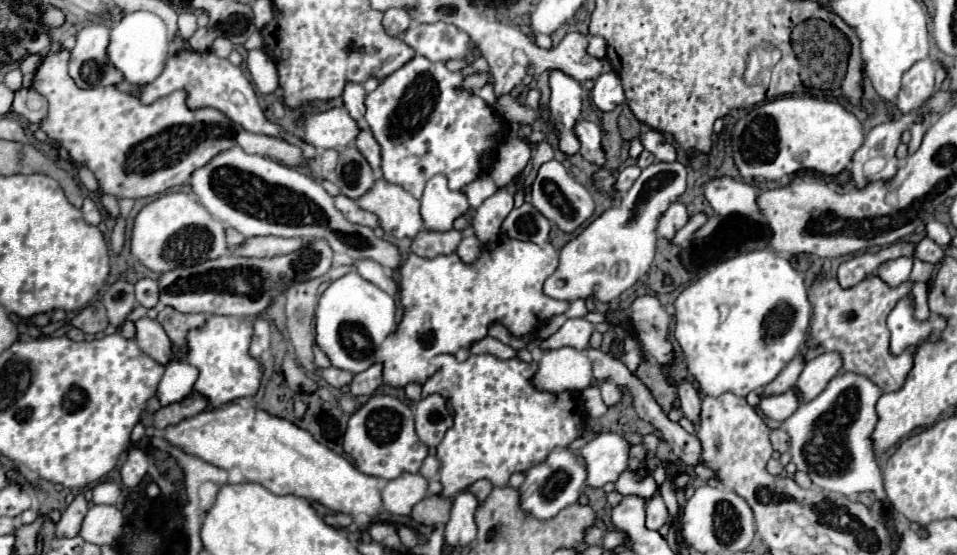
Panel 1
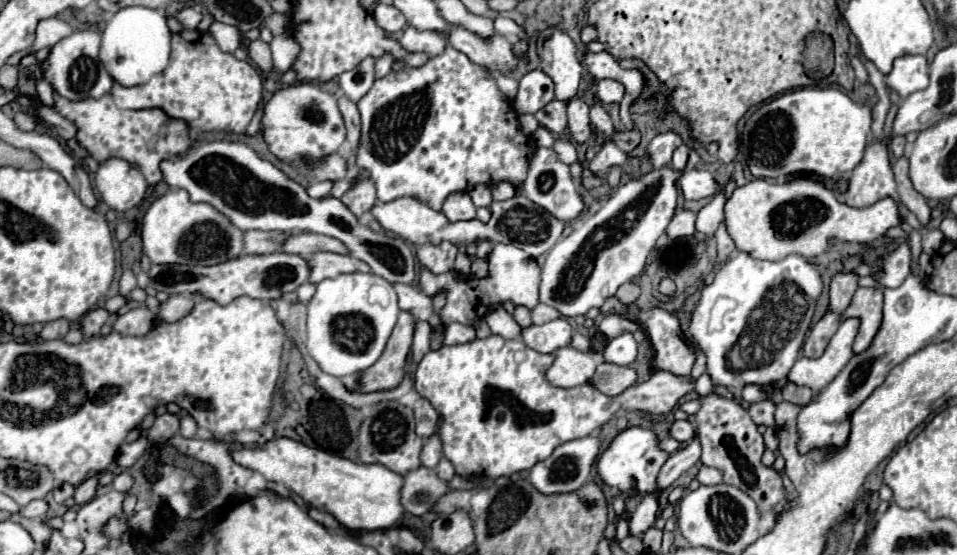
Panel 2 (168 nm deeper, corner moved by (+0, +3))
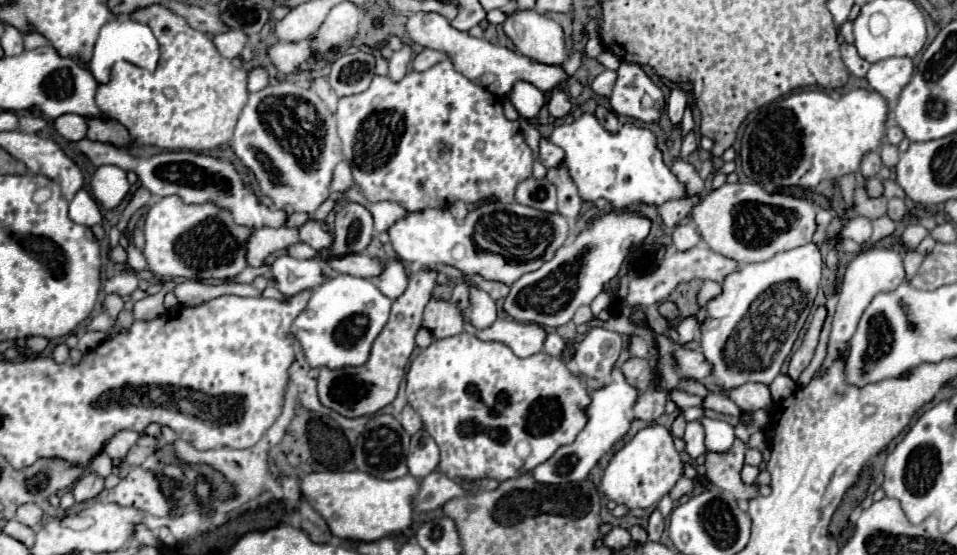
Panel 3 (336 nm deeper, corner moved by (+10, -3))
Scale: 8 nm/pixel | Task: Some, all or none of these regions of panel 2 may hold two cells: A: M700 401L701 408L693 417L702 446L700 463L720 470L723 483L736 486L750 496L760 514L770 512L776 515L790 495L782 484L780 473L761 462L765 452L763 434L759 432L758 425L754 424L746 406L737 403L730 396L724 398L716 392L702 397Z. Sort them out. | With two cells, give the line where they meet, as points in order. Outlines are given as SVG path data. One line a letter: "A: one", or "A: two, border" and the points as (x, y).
A: one

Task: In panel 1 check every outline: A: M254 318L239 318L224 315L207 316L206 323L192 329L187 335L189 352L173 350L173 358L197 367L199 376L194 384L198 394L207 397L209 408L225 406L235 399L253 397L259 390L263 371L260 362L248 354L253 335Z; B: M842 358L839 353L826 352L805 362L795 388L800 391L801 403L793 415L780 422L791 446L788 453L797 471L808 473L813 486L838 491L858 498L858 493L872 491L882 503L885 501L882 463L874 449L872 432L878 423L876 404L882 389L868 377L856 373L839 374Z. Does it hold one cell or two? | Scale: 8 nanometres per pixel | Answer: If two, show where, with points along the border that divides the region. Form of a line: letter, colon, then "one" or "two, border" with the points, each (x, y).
A: one
B: two, border (839, 374), (836, 374), (816, 396), (810, 400), (801, 401)

